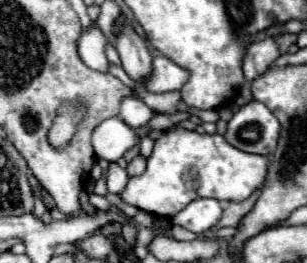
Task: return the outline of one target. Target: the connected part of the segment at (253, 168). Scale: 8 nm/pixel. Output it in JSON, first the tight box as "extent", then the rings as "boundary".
{"extent":[121,123,267,219],"boundary":[[[179,123],[165,129],[155,141],[153,153],[147,159],[147,171],[131,177],[121,199],[151,215],[173,219],[197,197],[213,197],[221,201],[245,201],[263,185],[267,173],[267,157],[243,153],[231,147],[221,135],[197,133]]]}

